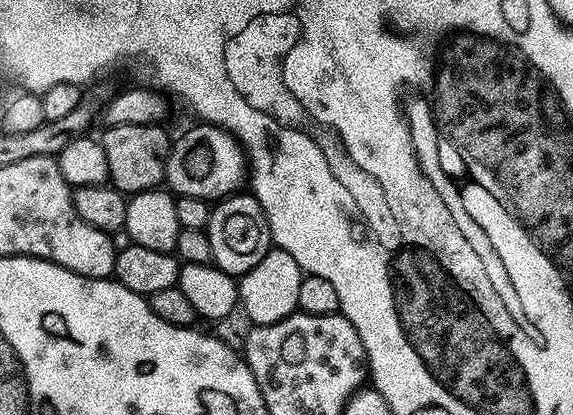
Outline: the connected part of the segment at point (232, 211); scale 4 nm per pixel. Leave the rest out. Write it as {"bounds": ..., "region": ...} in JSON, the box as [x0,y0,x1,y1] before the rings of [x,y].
{"bounds":[206,193,274,277],"region":[[[233,193],[219,200],[212,208],[206,230],[210,237],[212,263],[233,277],[254,269],[254,265],[258,265],[258,261],[262,261],[262,257],[266,257],[266,253],[274,247],[266,213],[251,193]]]}

